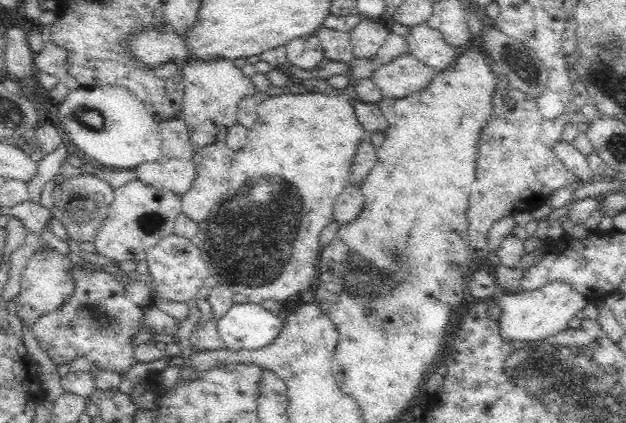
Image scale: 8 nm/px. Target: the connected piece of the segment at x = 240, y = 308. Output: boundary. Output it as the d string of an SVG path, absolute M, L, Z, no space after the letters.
M257 300L233 304L222 319L217 320L217 330L225 350L260 350L279 337L283 321L278 313L260 306Z

